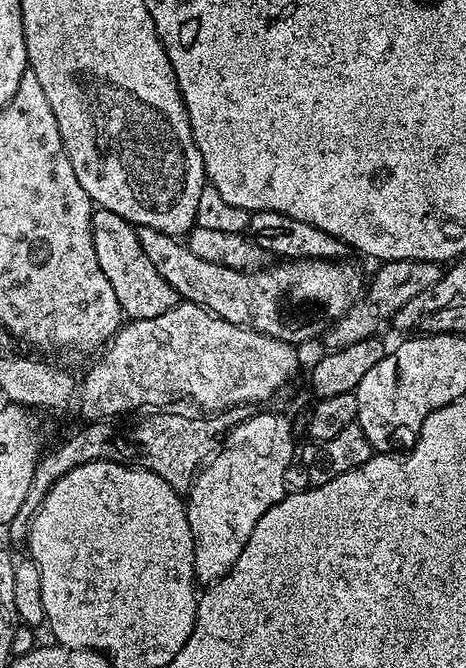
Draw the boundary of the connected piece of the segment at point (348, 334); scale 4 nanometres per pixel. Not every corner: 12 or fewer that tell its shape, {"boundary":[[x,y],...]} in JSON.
{"boundary":[[434,260],[379,265],[345,316],[324,330],[325,349],[373,339],[410,298],[434,286]]}

